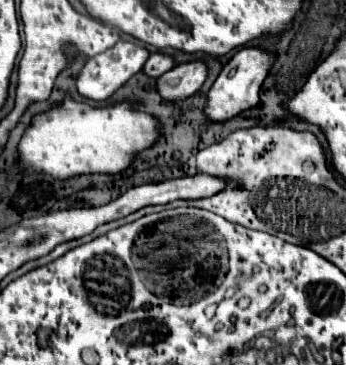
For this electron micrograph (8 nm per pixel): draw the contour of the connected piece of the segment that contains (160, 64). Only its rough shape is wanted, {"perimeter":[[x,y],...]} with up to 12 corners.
{"perimeter":[[152,53],[142,71],[160,77],[174,67],[172,57]]}

